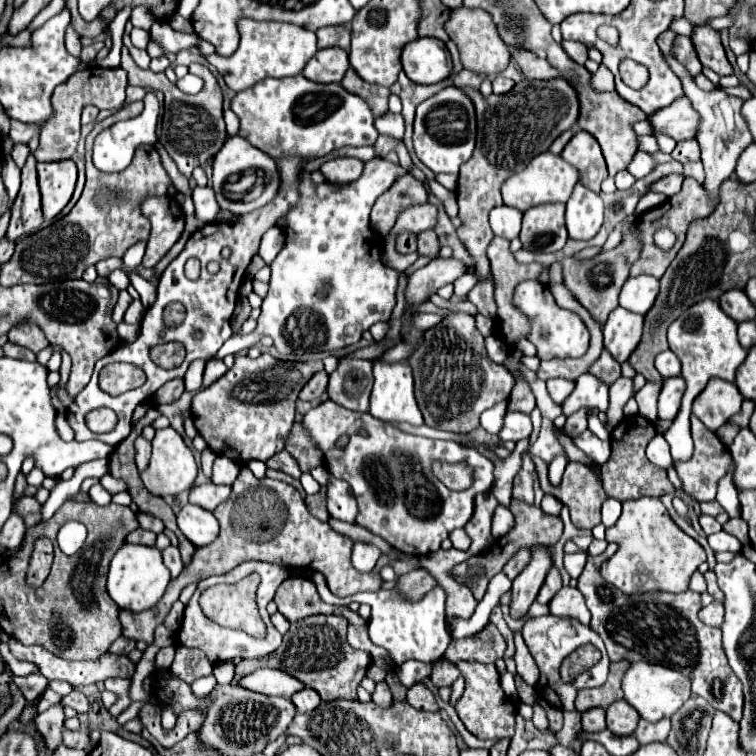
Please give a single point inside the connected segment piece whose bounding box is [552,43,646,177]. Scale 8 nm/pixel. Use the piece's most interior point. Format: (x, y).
(608, 118)

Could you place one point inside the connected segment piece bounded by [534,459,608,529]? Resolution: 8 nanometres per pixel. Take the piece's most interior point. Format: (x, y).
(581, 490)

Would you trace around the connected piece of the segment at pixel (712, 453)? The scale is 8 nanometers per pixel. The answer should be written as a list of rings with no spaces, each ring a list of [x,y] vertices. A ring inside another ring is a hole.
[[[692,417],[692,439],[694,439],[694,455],[686,463],[676,463],[676,471],[684,483],[684,491],[696,499],[712,501],[716,497],[718,479],[728,471],[730,453],[726,445],[716,437],[716,433],[708,431],[704,423]]]

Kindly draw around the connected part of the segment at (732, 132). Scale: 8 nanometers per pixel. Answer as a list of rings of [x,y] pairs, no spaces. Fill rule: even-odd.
[[[664,55],[664,59],[672,67],[672,71],[680,77],[680,81],[684,85],[684,95],[692,101],[692,107],[702,117],[700,131],[698,131],[696,139],[698,139],[700,149],[702,149],[702,163],[704,163],[704,171],[706,171],[706,183],[704,183],[704,187],[710,193],[710,197],[714,199],[714,203],[718,203],[720,201],[718,199],[718,187],[720,187],[720,183],[734,173],[734,167],[736,167],[736,161],[738,161],[740,153],[752,143],[750,131],[746,129],[746,121],[742,121],[742,115],[740,115],[742,99],[732,97],[732,95],[726,95],[722,89],[714,89],[714,91],[708,91],[708,93],[702,91],[694,83],[694,79],[690,77],[690,73],[686,73],[686,69],[682,69],[682,65],[678,65],[678,61],[674,61],[674,57]],[[722,101],[726,101],[726,103],[722,103]],[[728,109],[732,111],[732,115],[726,115],[724,113]]]

